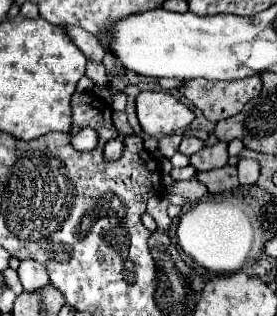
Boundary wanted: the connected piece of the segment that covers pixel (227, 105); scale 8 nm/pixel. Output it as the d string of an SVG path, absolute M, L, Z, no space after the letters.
M259 75L247 77L247 81L235 81L231 85L223 85L223 81L187 81L181 89L181 95L185 95L211 123L241 112L243 105L259 93Z

